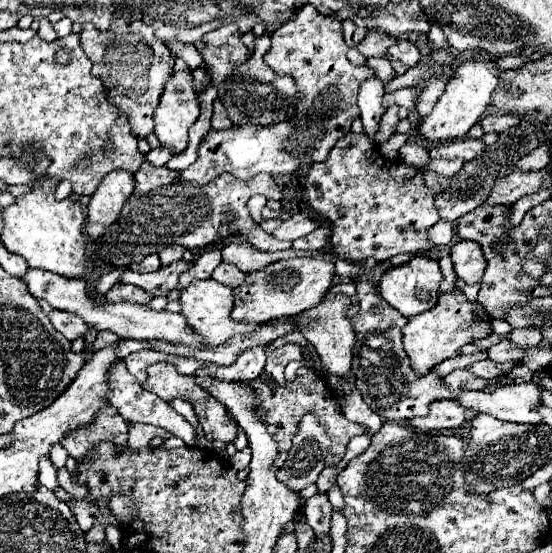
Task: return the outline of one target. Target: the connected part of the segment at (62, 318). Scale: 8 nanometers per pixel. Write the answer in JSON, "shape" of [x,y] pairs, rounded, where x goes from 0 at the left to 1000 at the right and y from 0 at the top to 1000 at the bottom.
{"shape":[[[80,542],[72,546],[76,561],[83,564],[83,571],[91,575],[91,582],[98,586],[98,593],[116,604],[123,615],[138,615],[138,611],[152,611],[156,600],[159,600],[159,590],[156,582],[145,575],[145,571],[134,571],[127,564],[109,564],[109,561],[98,561],[91,557],[91,550],[83,550]]]}

